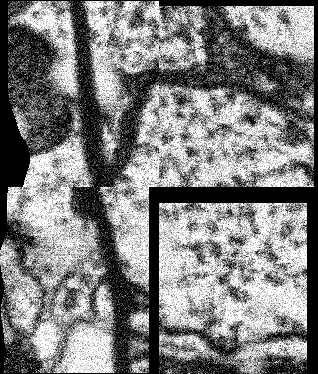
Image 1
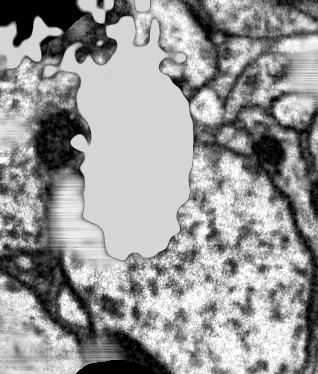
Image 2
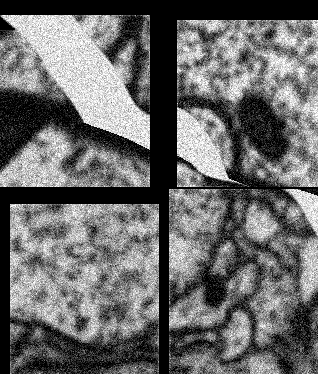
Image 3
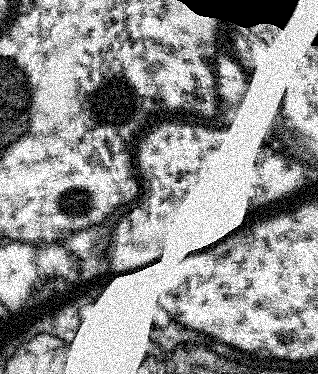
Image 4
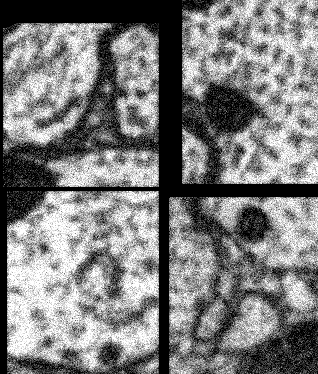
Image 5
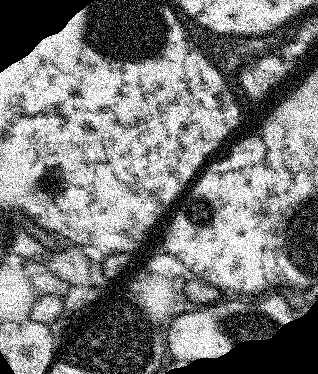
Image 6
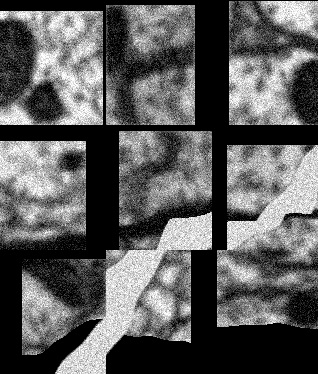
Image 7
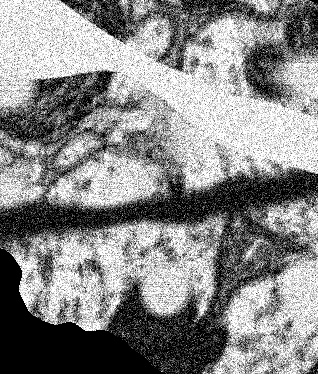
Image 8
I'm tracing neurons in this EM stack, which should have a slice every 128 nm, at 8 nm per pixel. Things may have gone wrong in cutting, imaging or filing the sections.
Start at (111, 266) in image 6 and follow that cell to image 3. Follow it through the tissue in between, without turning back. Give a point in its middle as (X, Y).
(224, 255)

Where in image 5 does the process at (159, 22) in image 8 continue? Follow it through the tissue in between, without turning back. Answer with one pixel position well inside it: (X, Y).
(257, 319)

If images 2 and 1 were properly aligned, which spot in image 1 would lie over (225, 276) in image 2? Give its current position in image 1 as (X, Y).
(240, 258)

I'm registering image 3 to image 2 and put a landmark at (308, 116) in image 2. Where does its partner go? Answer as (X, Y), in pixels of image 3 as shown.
(237, 338)

